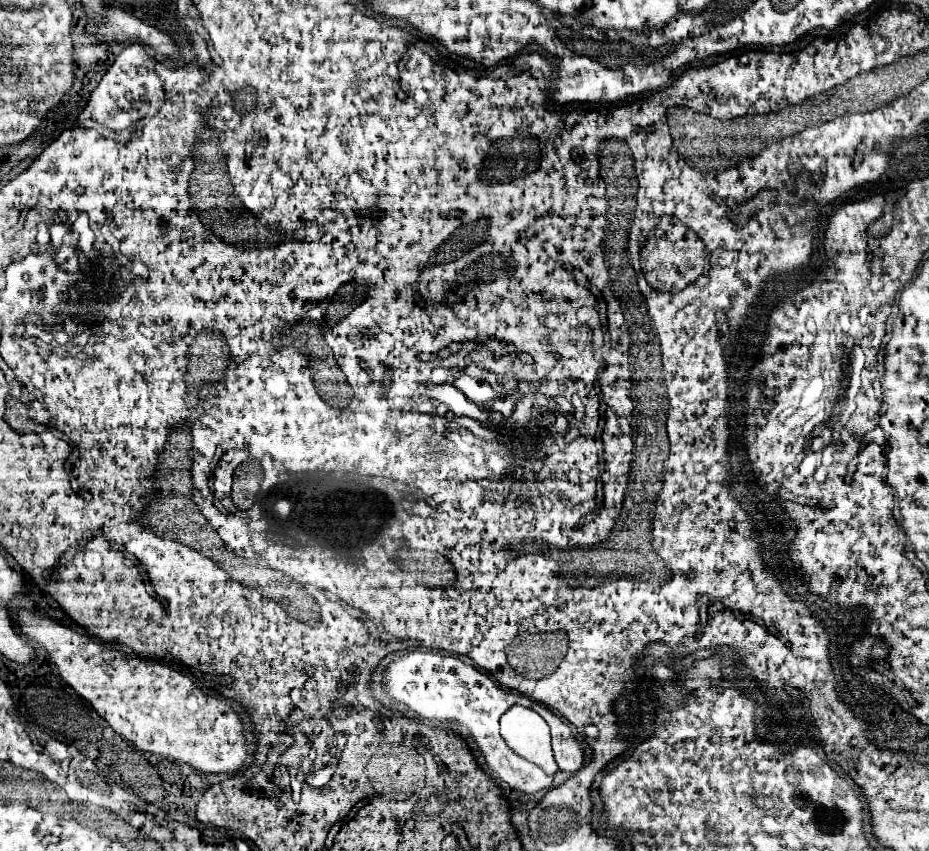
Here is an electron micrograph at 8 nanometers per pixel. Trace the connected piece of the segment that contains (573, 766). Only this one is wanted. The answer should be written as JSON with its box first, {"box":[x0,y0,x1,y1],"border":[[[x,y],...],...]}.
{"box":[551,735,584,773],"border":[[[570,735],[570,743],[566,743],[566,755],[564,755],[564,739],[552,739],[551,744],[559,769],[576,773],[584,765],[584,749],[574,739],[574,735]]]}

